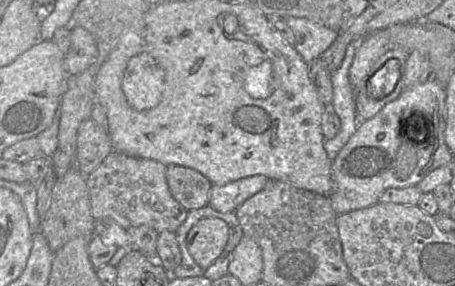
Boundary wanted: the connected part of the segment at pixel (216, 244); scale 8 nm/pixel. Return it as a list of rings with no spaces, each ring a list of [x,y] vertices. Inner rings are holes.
[[[205,218],[190,229],[186,237],[186,246],[195,262],[205,270],[220,256],[228,237],[225,221]]]

